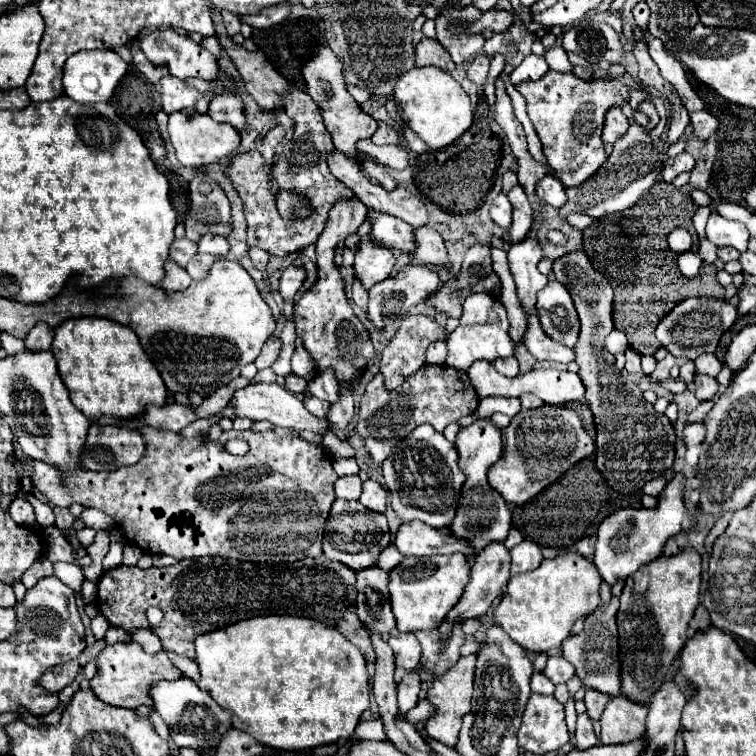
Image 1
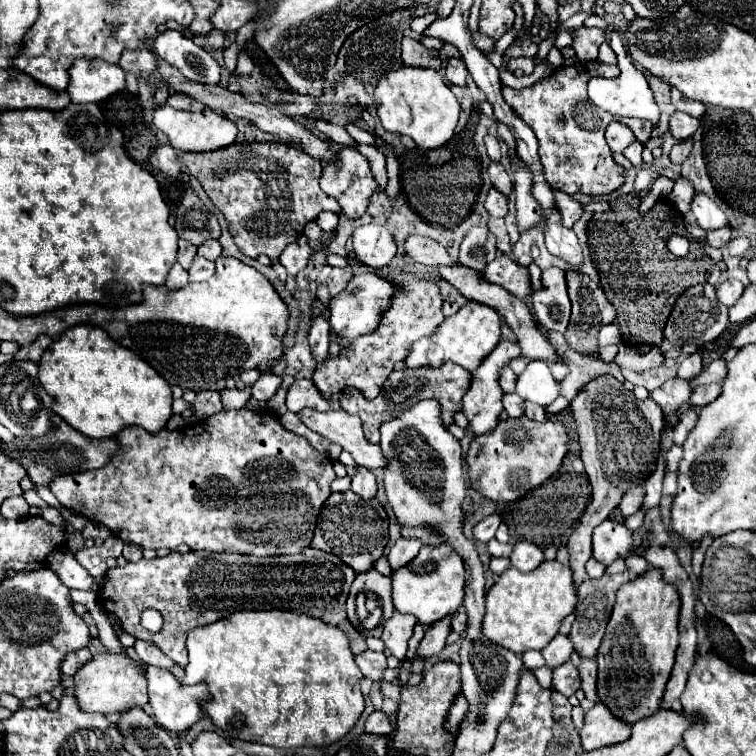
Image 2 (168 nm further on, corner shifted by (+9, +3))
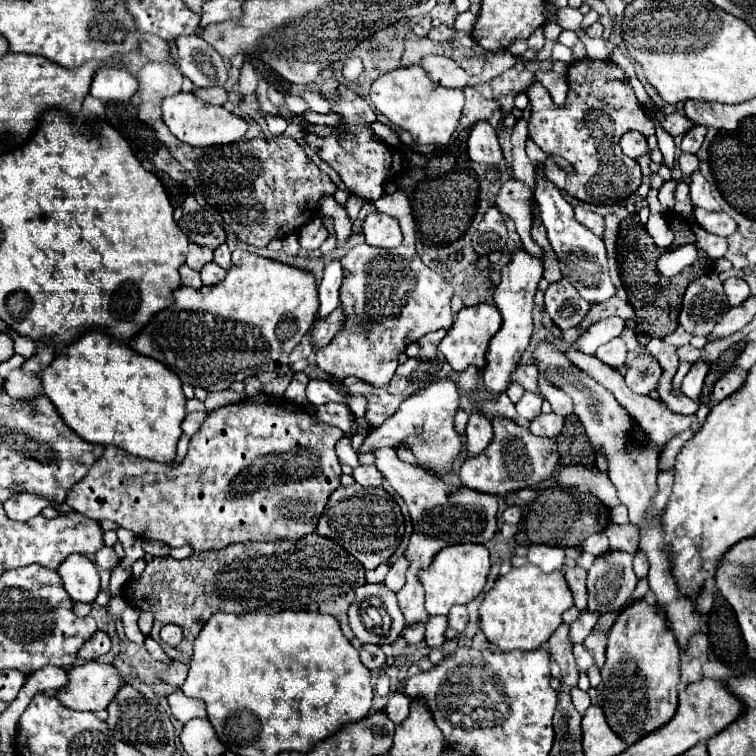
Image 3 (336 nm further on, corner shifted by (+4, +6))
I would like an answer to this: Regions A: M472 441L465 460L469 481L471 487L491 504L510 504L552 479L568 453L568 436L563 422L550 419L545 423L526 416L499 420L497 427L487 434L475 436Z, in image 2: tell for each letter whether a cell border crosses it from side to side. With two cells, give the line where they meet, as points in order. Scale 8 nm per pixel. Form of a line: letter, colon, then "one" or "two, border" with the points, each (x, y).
A: one

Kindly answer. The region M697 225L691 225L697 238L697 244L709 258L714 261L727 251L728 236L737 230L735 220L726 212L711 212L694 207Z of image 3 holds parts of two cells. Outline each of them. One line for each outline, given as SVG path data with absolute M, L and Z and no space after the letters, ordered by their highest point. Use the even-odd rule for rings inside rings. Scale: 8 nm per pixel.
M694 207L694 215L699 227L716 236L727 238L737 230L735 220L726 212L711 212L703 208Z
M692 224L691 229L697 238L697 244L700 246L700 249L703 250L709 258L715 261L724 256L724 253L727 251L727 238L706 232L706 230L699 227L699 225Z

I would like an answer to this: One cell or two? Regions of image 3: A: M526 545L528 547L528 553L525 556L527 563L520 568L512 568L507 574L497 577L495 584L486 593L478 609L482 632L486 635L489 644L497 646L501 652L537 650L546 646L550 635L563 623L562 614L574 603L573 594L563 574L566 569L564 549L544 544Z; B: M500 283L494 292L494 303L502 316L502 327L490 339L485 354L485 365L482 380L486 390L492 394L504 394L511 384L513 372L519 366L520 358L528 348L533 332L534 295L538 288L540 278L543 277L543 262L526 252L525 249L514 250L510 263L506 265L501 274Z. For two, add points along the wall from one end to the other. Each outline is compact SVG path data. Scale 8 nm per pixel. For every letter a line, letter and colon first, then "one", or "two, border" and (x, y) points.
A: two, border (527, 563), (533, 563), (539, 569), (547, 572), (556, 569), (562, 571)
B: one

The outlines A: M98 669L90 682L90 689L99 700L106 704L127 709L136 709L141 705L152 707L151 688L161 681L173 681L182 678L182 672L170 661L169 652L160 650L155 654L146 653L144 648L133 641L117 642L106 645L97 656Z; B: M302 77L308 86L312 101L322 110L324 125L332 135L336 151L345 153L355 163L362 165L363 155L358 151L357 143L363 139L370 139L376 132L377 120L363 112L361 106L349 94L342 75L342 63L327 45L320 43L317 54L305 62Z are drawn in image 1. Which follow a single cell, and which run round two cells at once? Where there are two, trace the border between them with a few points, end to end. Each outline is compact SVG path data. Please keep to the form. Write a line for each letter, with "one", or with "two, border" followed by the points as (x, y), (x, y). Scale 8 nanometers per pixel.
A: one
B: one

